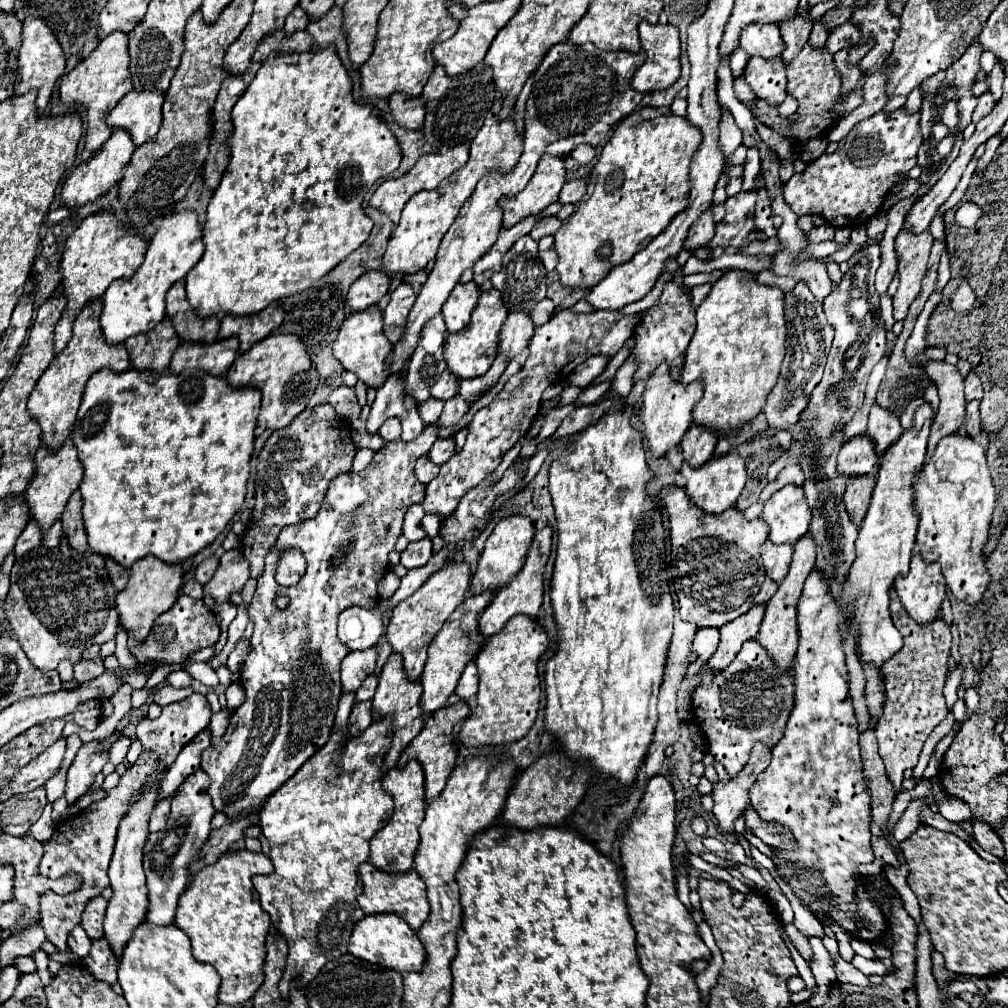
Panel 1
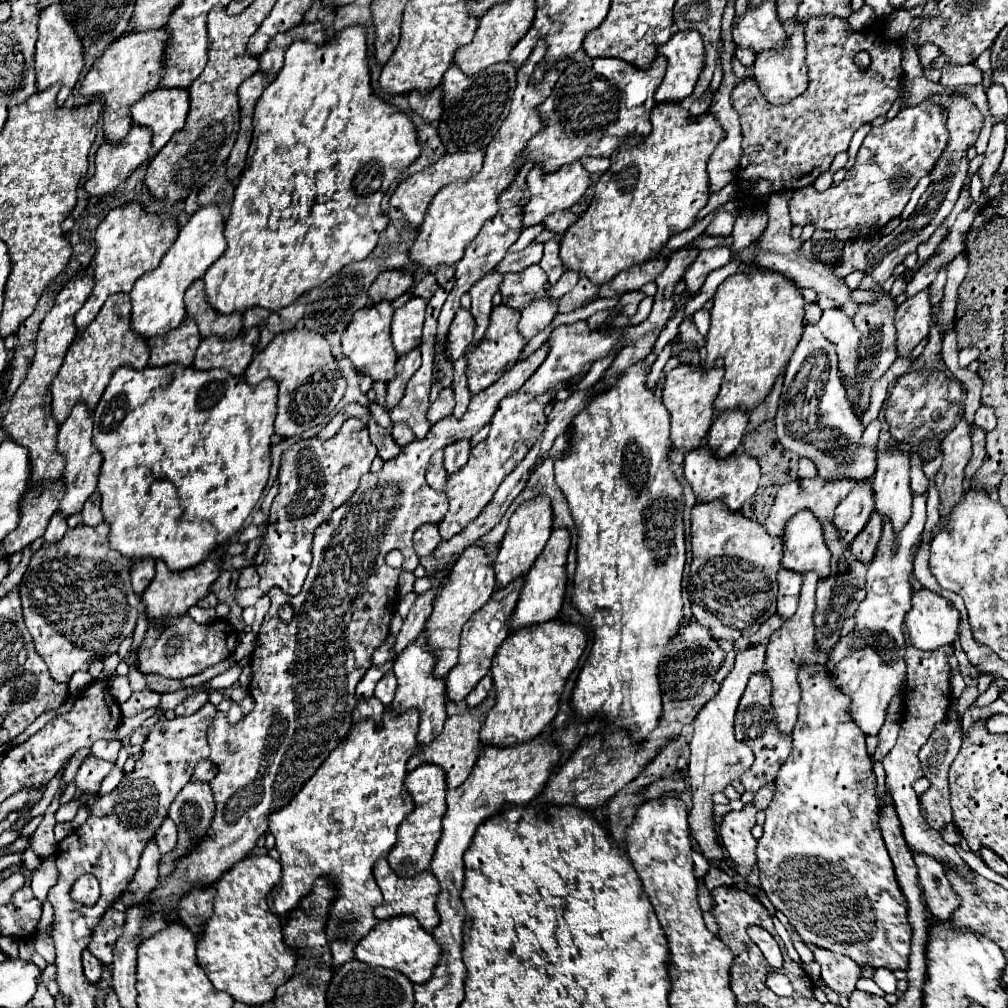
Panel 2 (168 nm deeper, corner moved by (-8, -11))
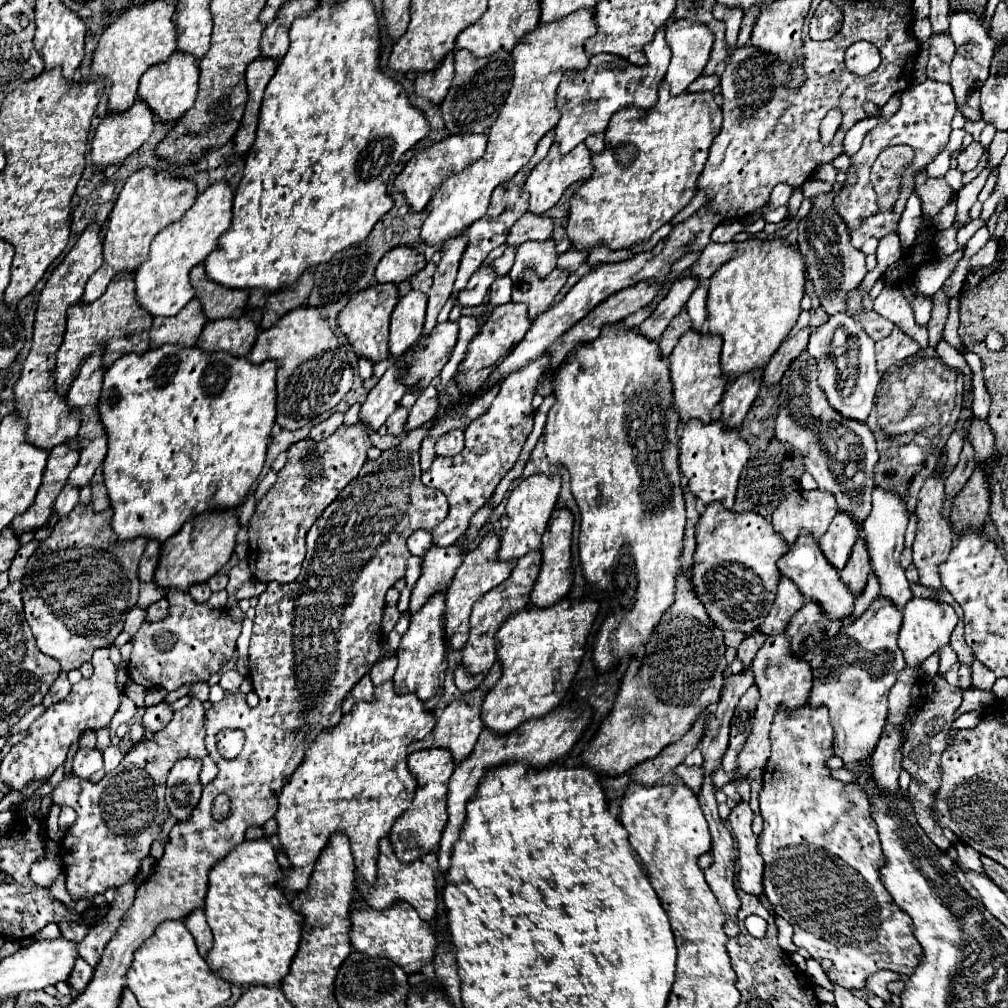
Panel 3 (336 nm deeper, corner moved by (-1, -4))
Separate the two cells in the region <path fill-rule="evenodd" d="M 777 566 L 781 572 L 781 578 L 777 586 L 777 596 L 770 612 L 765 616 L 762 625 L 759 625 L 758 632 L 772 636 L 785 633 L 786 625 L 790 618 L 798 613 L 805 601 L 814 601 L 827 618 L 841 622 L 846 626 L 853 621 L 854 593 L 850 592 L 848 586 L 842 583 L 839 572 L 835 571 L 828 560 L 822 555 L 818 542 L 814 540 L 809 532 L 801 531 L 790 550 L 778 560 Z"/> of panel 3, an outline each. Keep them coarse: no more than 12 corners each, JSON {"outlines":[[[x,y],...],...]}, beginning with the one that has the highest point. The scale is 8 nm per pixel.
{"outlines":[[[801,531],[778,560],[827,618],[853,621],[854,593]],[[781,577],[777,596],[758,632],[785,633],[805,604],[792,580]]]}

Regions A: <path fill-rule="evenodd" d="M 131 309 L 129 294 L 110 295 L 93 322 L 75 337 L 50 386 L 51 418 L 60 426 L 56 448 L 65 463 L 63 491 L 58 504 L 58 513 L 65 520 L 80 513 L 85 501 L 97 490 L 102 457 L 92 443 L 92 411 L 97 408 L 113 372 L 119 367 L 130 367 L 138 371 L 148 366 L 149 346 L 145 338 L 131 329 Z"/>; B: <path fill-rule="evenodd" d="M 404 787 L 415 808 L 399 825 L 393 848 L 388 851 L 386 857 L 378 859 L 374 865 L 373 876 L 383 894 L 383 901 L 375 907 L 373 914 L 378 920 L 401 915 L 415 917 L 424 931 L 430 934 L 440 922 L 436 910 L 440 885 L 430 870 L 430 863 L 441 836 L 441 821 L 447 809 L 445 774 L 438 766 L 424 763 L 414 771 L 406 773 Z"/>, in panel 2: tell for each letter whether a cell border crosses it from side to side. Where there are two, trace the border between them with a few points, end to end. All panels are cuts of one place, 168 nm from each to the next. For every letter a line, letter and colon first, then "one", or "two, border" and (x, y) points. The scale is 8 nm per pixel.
A: two, border (91, 412), (81, 402), (77, 402), (60, 426)
B: two, border (386, 857), (388, 866), (399, 876), (413, 876), (423, 870), (429, 870)

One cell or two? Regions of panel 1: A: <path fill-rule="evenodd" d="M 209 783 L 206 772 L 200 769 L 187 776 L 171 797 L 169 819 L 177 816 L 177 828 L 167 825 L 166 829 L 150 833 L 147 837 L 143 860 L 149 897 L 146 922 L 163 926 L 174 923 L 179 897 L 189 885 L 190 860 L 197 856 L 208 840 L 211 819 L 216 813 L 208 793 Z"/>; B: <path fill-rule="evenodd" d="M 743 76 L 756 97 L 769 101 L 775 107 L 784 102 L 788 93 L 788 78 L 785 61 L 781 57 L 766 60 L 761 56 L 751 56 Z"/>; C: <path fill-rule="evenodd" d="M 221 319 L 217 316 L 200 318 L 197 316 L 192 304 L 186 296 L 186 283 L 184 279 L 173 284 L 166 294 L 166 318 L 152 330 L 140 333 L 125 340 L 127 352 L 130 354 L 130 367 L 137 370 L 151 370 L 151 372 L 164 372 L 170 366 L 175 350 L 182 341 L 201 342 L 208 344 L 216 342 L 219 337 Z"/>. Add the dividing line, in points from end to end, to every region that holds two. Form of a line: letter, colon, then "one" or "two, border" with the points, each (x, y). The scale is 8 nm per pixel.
A: one
B: one
C: two, border (166, 317), (172, 321), (176, 334), (181, 341)

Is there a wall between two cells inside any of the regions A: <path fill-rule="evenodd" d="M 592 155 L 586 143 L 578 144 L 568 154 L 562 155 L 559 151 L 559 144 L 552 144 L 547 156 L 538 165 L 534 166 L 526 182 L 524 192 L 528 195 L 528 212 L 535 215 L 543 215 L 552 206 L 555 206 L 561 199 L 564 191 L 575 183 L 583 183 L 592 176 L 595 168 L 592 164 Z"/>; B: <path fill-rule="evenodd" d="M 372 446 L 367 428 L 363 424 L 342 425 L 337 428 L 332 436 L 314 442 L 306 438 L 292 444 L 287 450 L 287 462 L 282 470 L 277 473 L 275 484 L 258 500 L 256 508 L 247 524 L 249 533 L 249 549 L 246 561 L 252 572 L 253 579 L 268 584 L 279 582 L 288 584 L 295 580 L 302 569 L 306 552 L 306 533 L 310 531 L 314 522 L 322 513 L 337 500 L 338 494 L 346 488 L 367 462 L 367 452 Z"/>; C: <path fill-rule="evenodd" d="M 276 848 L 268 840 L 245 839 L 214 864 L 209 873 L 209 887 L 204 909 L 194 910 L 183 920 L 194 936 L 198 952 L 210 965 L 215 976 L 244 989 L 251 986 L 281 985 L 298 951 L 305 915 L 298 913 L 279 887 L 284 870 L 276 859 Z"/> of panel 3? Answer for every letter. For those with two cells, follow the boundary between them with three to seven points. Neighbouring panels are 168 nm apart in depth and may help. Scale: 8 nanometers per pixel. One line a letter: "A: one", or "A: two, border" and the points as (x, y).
A: one
B: one
C: two, border (203, 909), (213, 937), (213, 943), (205, 958)

